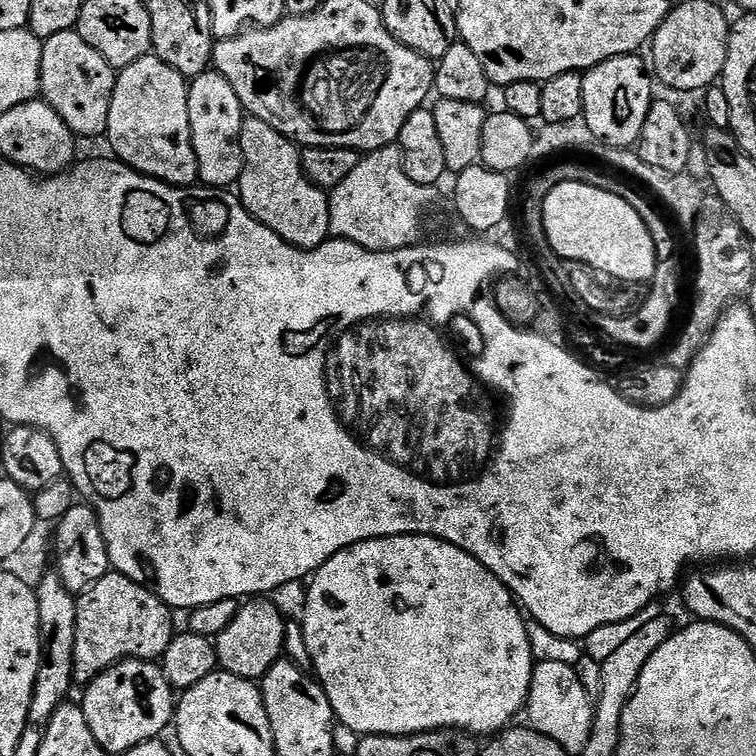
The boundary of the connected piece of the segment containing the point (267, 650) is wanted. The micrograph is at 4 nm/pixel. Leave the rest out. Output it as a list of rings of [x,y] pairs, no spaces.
[[[252,598],[241,603],[240,612],[214,637],[218,664],[223,671],[240,676],[243,680],[263,681],[264,676],[286,652],[286,616],[278,610],[271,599]]]

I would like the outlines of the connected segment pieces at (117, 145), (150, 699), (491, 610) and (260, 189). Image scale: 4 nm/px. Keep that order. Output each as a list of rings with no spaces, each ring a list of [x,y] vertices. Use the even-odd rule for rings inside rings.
[[[154,54],[119,69],[106,133],[106,140],[116,151],[115,159],[123,160],[143,176],[153,176],[177,188],[195,185],[200,180],[200,171],[190,128],[188,86],[184,75]]]
[[[121,660],[113,668],[98,674],[83,689],[82,707],[86,714],[86,722],[90,722],[90,730],[94,730],[94,738],[109,754],[122,754],[134,746],[147,740],[157,739],[164,727],[173,723],[178,703],[177,693],[168,680],[167,673],[159,663],[150,660]]]
[[[379,536],[373,540],[363,540],[346,550],[342,550],[338,554],[334,554],[334,558],[327,560],[311,577],[310,583],[307,585],[307,591],[308,601],[302,613],[302,625],[304,627],[306,644],[309,648],[310,664],[312,668],[316,667],[314,669],[314,675],[326,690],[326,694],[330,698],[330,706],[333,712],[336,713],[337,721],[343,727],[345,724],[350,731],[360,732],[359,735],[361,737],[414,736],[418,732],[438,732],[442,728],[459,728],[469,734],[481,734],[480,732],[496,732],[499,728],[506,727],[508,719],[511,716],[516,716],[519,712],[521,715],[525,711],[528,696],[532,693],[532,675],[538,663],[537,657],[532,657],[532,636],[528,633],[529,621],[526,619],[525,613],[522,611],[521,605],[518,603],[512,589],[508,588],[503,581],[499,580],[483,562],[474,559],[469,552],[462,550],[458,546],[454,546],[449,540],[439,540],[437,536]]]
[[[264,118],[245,119],[240,145],[244,169],[238,195],[245,208],[295,248],[316,248],[329,239],[330,196],[309,180],[304,171],[301,149],[296,149],[297,145],[279,127]]]

